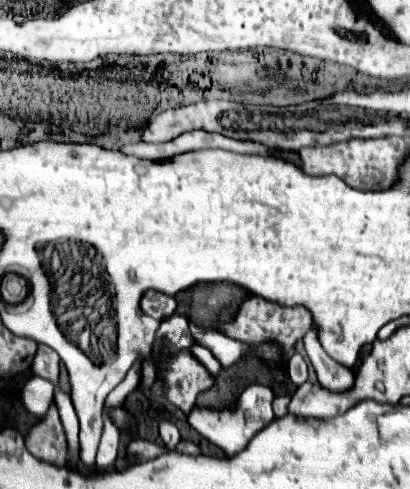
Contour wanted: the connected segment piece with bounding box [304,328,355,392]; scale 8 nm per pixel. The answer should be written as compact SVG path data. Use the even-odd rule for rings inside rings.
M314 328L304 336L304 346L306 346L306 354L318 374L318 382L321 386L333 392L344 392L354 385L355 375L352 370L334 362L324 352L324 348L318 340L318 332Z

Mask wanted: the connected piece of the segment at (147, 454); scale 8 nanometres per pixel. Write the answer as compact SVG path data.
M136 438L136 440L132 440L132 442L128 444L128 456L136 458L136 462L154 460L156 456L160 456L160 454L164 454L164 452L168 452L166 446L156 446L156 444L152 444L152 442L148 442L148 440L140 440L140 438Z

